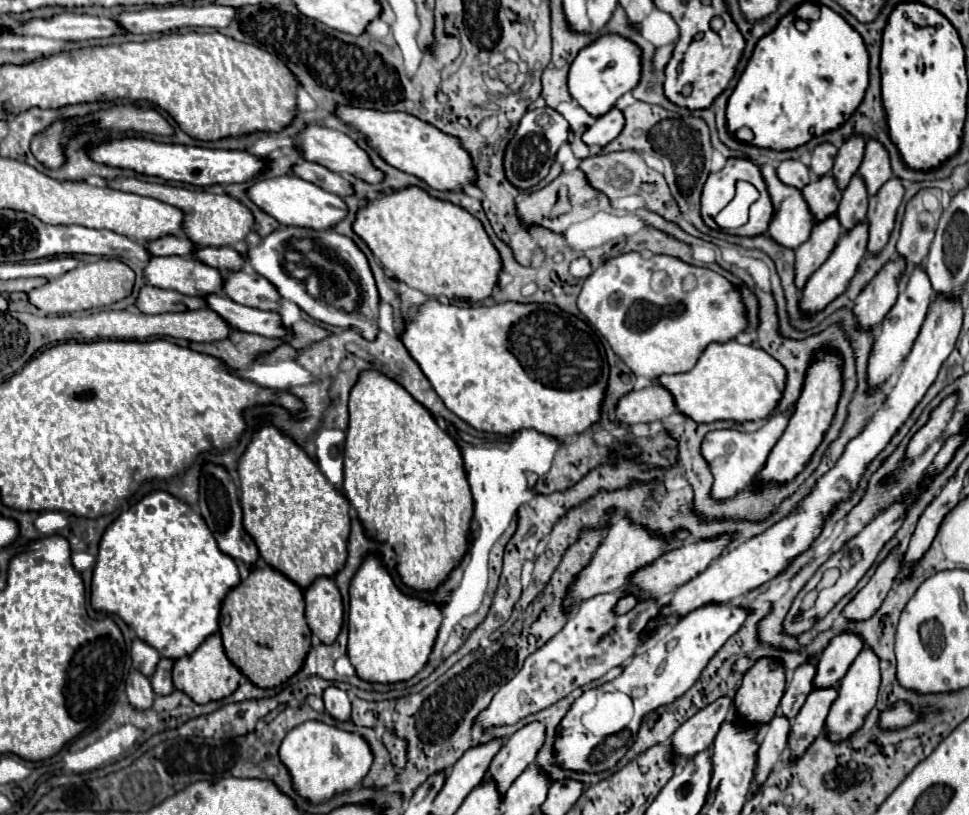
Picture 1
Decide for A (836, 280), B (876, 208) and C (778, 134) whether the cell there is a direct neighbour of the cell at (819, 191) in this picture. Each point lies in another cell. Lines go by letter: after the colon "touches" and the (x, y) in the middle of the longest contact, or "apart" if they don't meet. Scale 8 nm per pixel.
A: apart
B: apart
C: apart

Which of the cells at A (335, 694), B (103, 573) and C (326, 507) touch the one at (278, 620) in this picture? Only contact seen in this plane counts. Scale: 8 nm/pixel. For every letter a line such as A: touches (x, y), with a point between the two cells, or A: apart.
A: apart
B: touches (222, 602)
C: touches (286, 576)

